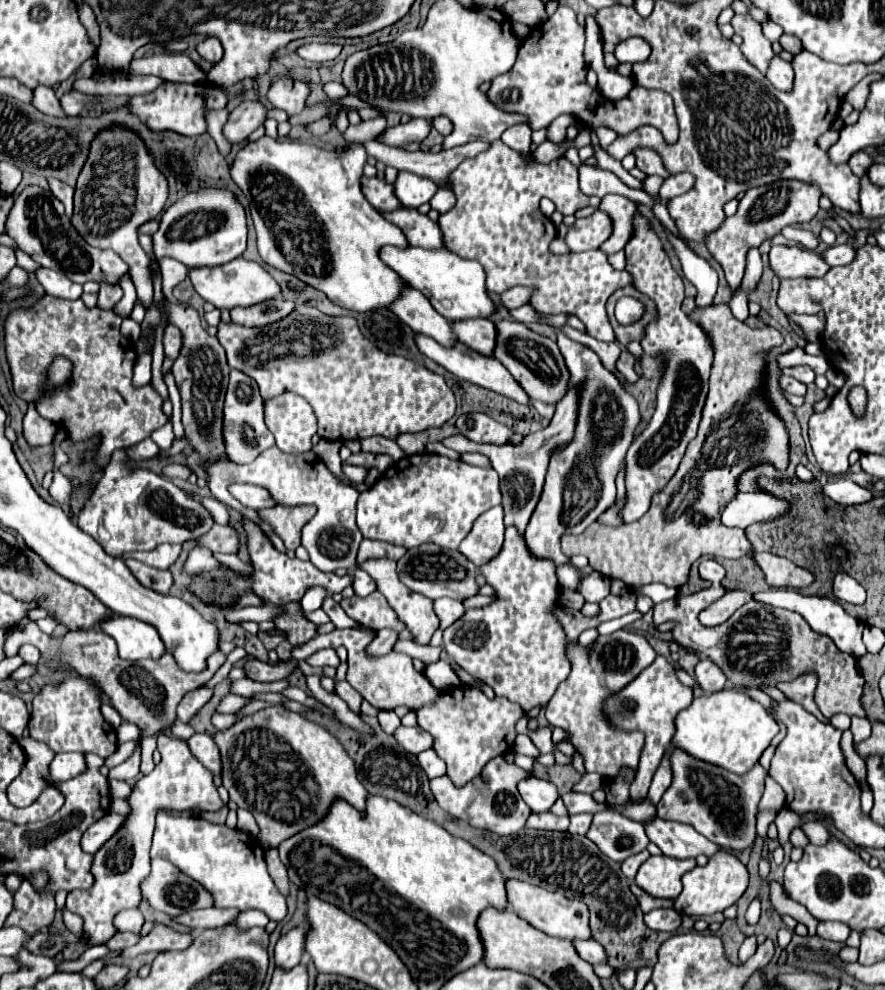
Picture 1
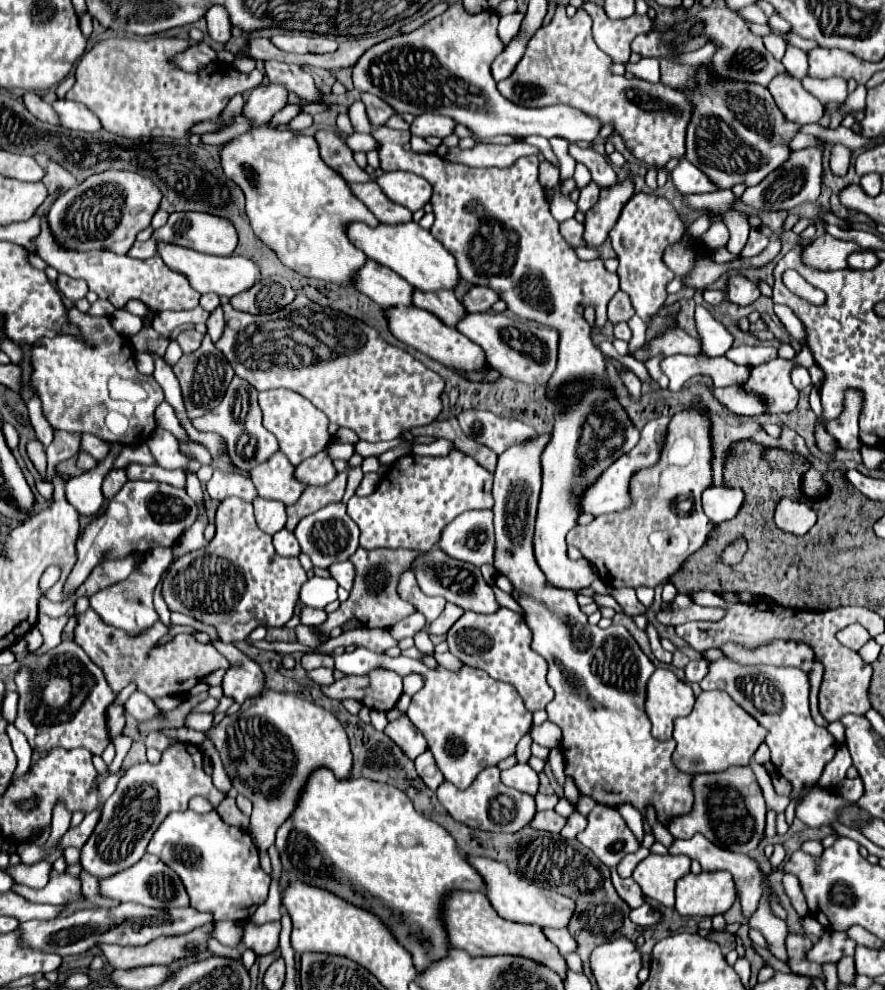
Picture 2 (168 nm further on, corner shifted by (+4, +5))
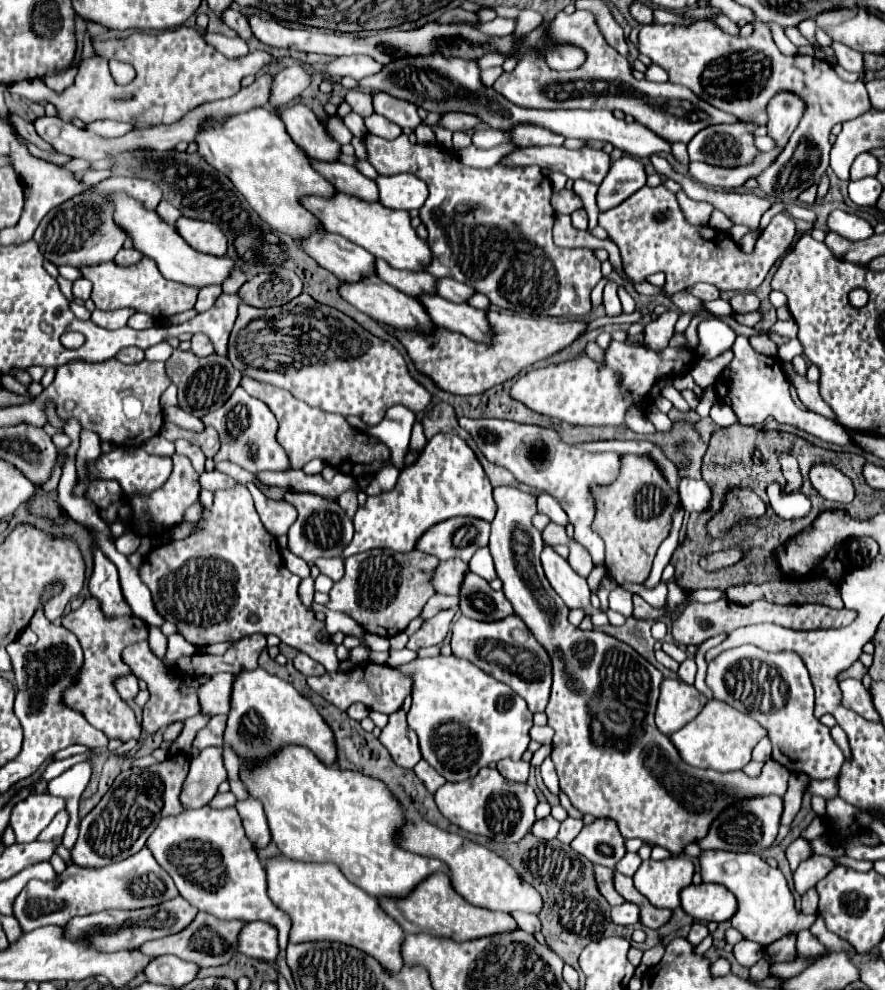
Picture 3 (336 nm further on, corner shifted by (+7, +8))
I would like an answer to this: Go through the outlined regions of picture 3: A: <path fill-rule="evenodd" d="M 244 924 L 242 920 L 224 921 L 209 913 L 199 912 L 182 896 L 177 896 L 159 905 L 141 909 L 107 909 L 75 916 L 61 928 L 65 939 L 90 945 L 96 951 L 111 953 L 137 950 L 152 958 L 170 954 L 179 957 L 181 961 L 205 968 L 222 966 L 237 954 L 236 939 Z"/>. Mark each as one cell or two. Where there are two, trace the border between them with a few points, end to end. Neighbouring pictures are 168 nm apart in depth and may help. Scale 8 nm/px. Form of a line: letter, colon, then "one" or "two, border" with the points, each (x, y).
A: two, border (198, 911), (189, 924), (181, 930), (158, 938), (145, 940), (137, 949)

